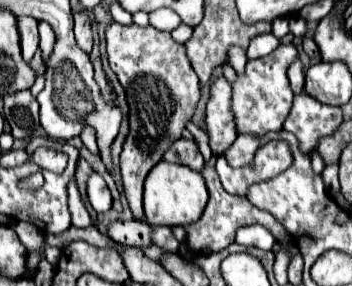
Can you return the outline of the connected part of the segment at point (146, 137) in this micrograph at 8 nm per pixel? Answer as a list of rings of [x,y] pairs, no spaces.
[[[112,21],[106,27],[106,45],[108,63],[124,87],[130,107],[130,131],[120,153],[120,173],[132,215],[134,219],[142,219],[144,179],[148,171],[162,161],[166,149],[182,137],[186,123],[192,121],[200,101],[200,83],[186,55],[186,47],[176,43],[170,33],[158,31],[152,25],[140,27],[136,23],[120,25]]]

